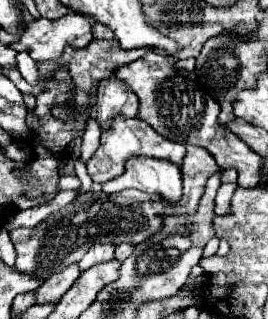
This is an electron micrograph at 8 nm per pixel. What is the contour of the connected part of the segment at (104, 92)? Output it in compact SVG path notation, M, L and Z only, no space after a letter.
M115 75L101 81L97 87L97 103L95 103L95 119L101 129L109 129L117 115L135 117L139 109L139 101L127 85L123 85Z

